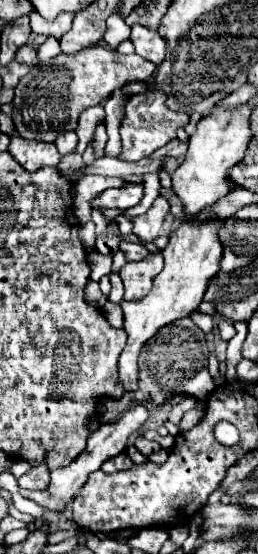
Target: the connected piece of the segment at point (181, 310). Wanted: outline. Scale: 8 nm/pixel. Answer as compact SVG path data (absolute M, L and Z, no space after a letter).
M161 188L160 195L168 198L174 218L180 218L180 226L168 236L168 246L162 250L164 256L164 268L158 276L154 276L152 280L152 290L142 298L142 300L134 300L134 302L126 302L122 300L120 306L124 310L124 330L128 332L128 342L120 354L120 382L124 384L126 390L136 390L136 382L138 382L138 352L140 346L144 342L148 342L148 338L152 338L152 334L156 334L156 330L160 326L166 326L168 322L174 322L176 318L184 318L188 316L194 308L200 306L208 282L212 280L212 276L218 274L220 270L220 260L222 260L222 244L218 238L220 228L226 224L226 220L222 218L208 218L208 220L198 220L196 216L190 216L184 212L184 206L179 198L171 189Z

